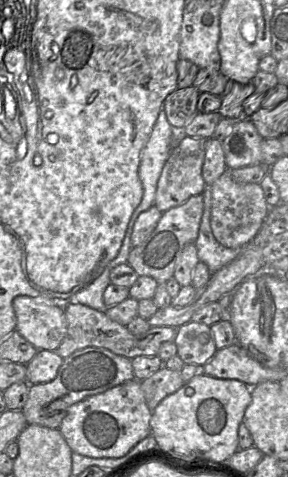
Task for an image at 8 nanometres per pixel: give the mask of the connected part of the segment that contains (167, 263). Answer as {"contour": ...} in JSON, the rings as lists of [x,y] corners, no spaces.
{"contour":[[[201,194],[192,196],[182,205],[164,212],[148,238],[141,245],[132,248],[127,263],[139,276],[152,277],[158,283],[166,283],[174,278],[175,266],[182,250],[186,245],[196,243],[203,209],[204,201]]]}

